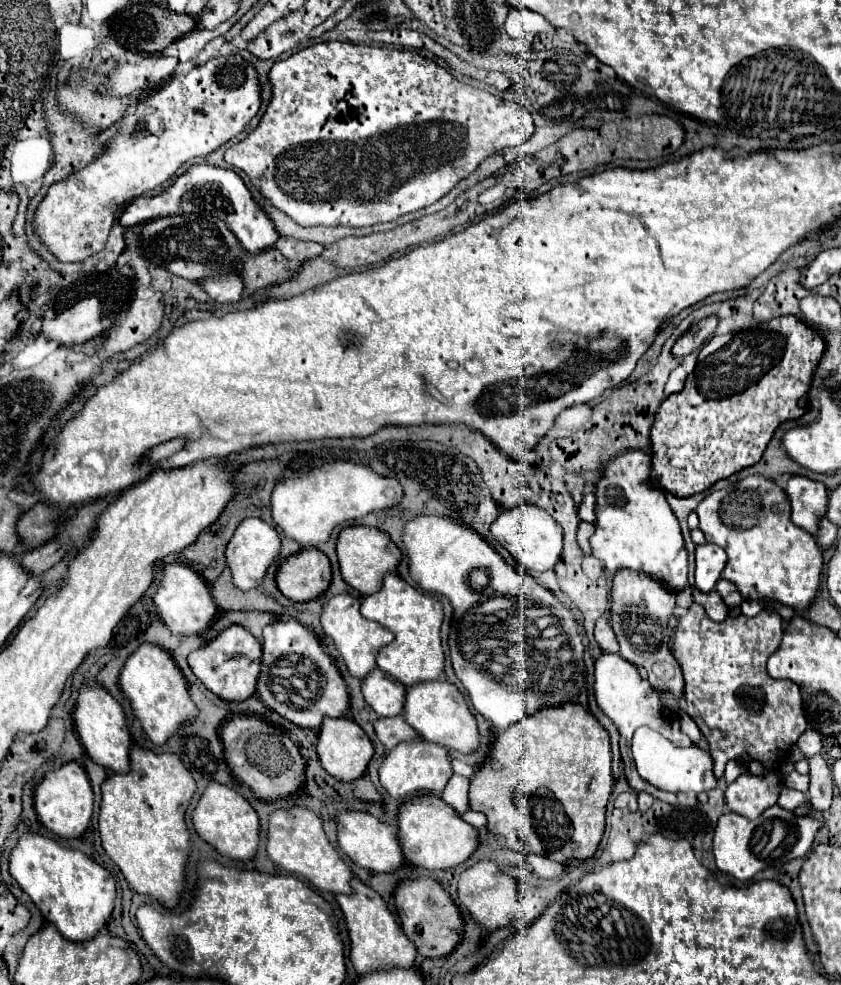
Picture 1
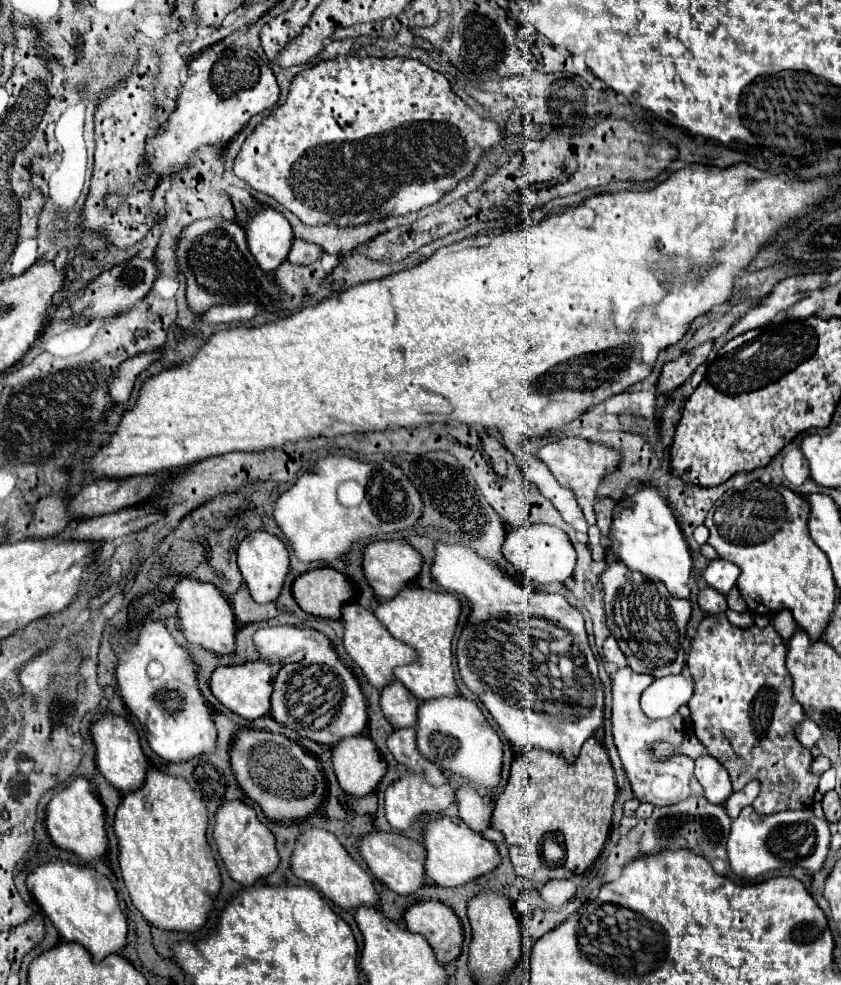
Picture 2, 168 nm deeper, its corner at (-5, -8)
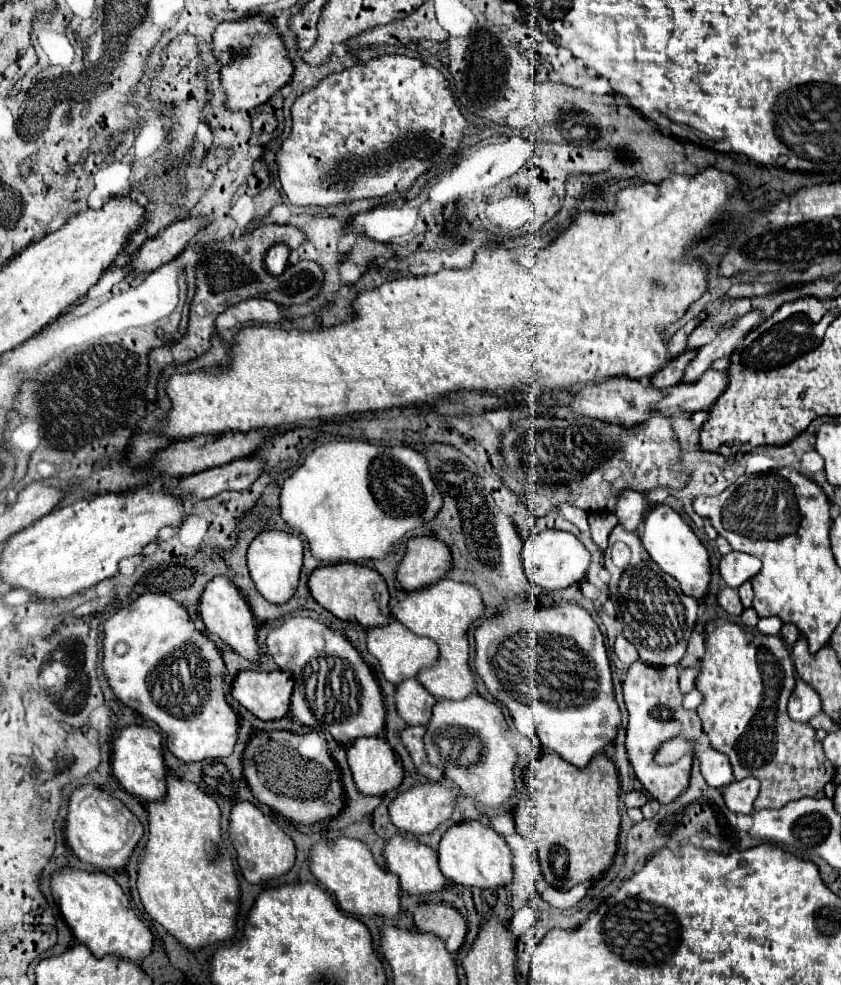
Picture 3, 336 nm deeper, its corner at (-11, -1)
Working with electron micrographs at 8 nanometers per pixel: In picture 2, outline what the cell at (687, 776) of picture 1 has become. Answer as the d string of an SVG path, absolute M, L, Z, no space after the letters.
M708 754L696 758L694 776L704 788L706 800L712 804L724 804L726 798L732 794L728 772Z

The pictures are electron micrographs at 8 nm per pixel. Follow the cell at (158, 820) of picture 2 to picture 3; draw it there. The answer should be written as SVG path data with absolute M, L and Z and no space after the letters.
M176 775L166 777L166 797L162 801L146 803L148 811L148 841L138 859L138 893L148 915L158 921L170 935L174 935L182 945L190 949L200 949L214 941L230 939L236 931L236 911L238 911L238 879L234 875L232 859L222 845L220 837L220 809L212 797L200 791L196 783L182 781Z

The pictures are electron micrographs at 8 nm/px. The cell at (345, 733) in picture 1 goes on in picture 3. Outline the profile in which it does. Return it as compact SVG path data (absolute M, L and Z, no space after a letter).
M360 737L346 749L348 767L352 771L354 783L364 795L384 795L390 789L396 789L402 783L404 769L402 761L394 759L394 751L382 737Z

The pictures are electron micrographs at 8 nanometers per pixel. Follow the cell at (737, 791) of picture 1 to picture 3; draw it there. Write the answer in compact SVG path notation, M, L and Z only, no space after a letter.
M754 777L742 779L742 781L732 781L722 789L724 801L730 811L734 813L752 813L754 811L754 799L758 797L760 791L760 781Z

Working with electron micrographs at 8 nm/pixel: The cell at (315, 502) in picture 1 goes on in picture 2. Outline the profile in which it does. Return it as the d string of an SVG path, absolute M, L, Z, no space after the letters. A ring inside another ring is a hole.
M326 454L314 460L314 468L318 468L318 474L304 472L298 476L294 486L286 490L274 506L274 520L302 562L332 564L344 558L354 542L412 528L422 516L424 506L420 506L418 490L390 460L360 462L346 454ZM346 480L356 480L366 490L374 490L374 514L370 494L362 500L360 506L354 508L346 508L338 502L336 490Z

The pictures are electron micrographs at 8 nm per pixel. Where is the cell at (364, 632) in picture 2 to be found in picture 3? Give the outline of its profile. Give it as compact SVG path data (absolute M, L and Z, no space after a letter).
M390 621L388 625L382 625L382 627L368 627L366 649L370 655L374 655L380 661L382 673L392 685L398 685L404 679L416 677L422 667L428 667L438 659L438 645L432 639L412 635L412 631L408 631L398 621Z

